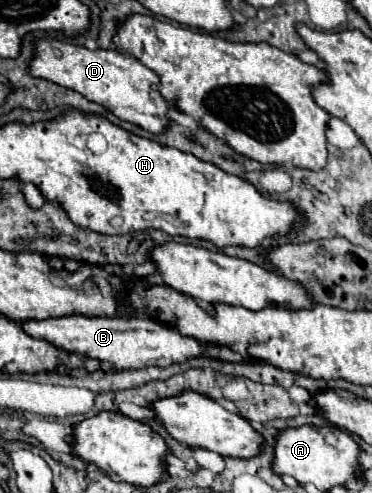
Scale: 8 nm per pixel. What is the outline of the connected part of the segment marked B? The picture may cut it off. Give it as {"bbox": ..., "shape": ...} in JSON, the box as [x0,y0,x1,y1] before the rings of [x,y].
{"bbox":[24,315,210,371],"shape":[[[66,315],[52,317],[42,321],[24,321],[24,333],[36,339],[44,339],[52,343],[60,351],[76,353],[82,357],[98,359],[102,367],[120,371],[120,369],[142,369],[142,367],[166,367],[172,363],[182,363],[190,357],[200,357],[202,349],[210,345],[202,345],[192,337],[184,337],[178,329],[164,325],[146,317],[84,317],[84,315]]]}

